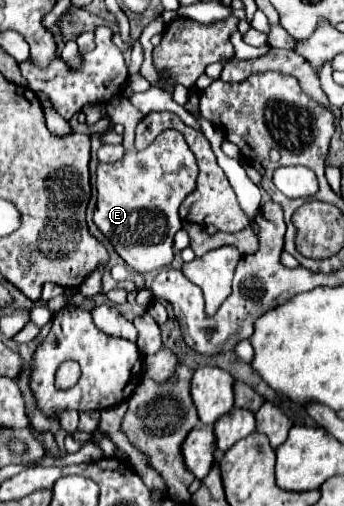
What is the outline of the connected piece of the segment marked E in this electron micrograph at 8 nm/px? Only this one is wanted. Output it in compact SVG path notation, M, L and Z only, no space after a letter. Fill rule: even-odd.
M127 97L111 99L111 103L107 103L107 115L111 117L111 123L125 123L123 145L127 153L117 163L99 163L93 221L111 241L127 267L131 267L135 273L149 273L167 267L173 261L173 237L183 227L179 205L187 193L195 189L197 161L183 135L172 129L161 133L145 151L135 151L133 139L139 123L139 111L129 103Z

